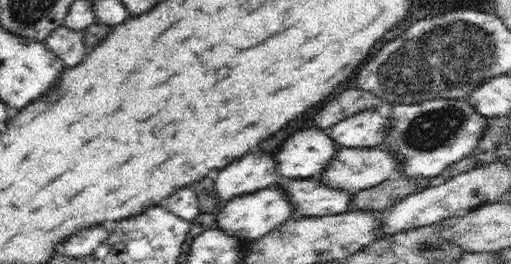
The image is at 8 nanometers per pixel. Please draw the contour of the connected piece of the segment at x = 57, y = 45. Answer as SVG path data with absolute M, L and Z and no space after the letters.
M66 25L54 29L46 38L45 45L63 61L65 67L78 66L86 56L83 33Z

